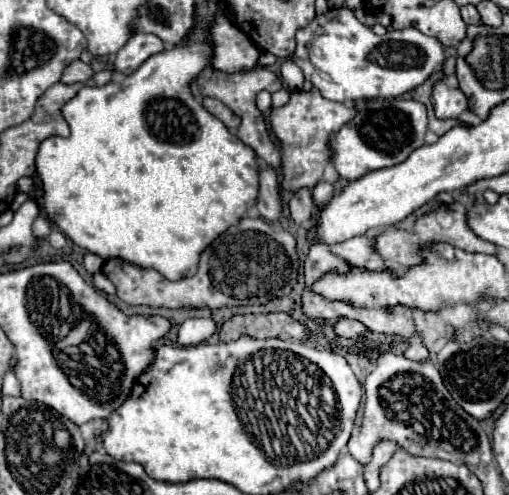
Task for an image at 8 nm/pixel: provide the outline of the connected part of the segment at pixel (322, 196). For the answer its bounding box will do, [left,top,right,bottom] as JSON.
[313,180,333,208]

